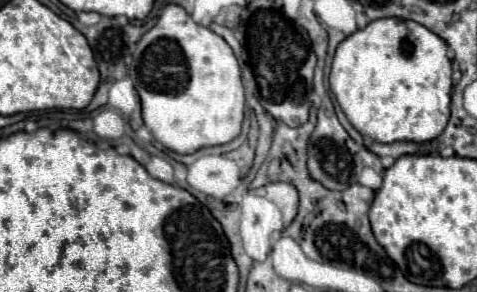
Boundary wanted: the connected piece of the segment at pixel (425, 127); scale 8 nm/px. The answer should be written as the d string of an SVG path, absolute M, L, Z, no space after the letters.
M383 18L345 38L335 52L329 86L351 126L375 142L427 142L437 138L449 122L453 68L447 44L413 20Z

